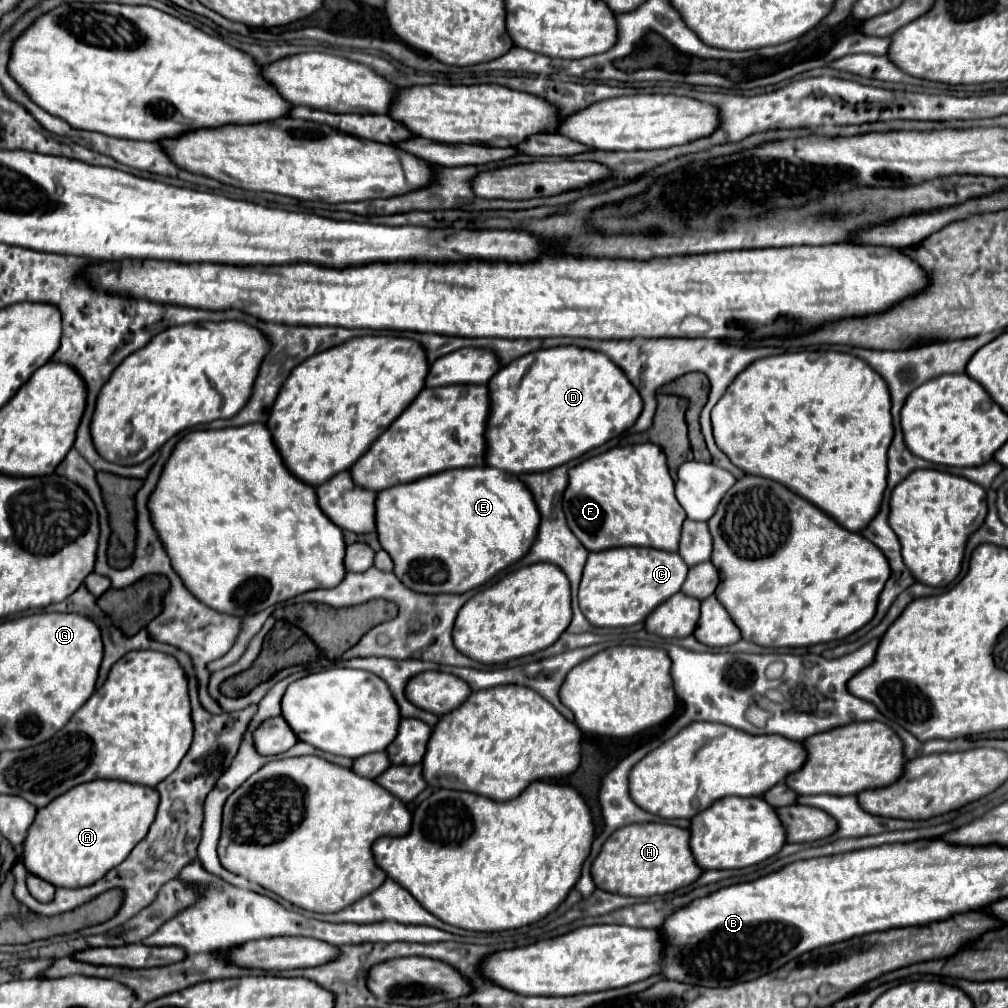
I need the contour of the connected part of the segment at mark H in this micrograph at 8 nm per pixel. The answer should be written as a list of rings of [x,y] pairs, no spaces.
[[[638,823],[618,829],[618,833],[610,835],[592,865],[592,877],[598,889],[630,897],[672,893],[694,883],[702,873],[704,869],[698,867],[690,849],[690,831],[668,823]]]

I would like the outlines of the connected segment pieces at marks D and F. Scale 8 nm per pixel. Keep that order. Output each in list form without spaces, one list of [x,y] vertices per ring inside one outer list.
[[[552,347],[532,351],[530,355],[502,367],[490,383],[492,411],[488,419],[486,463],[490,467],[520,475],[554,469],[578,459],[586,451],[604,445],[608,439],[630,429],[642,413],[642,399],[628,377],[606,355],[580,347]]]
[[[654,443],[614,447],[602,455],[590,457],[580,465],[570,469],[570,481],[564,493],[564,513],[568,519],[570,531],[580,539],[588,551],[604,551],[612,547],[636,545],[636,547],[654,547],[662,551],[678,551],[682,523],[686,519],[684,509],[680,507],[674,495],[674,481],[668,473],[666,455]]]

